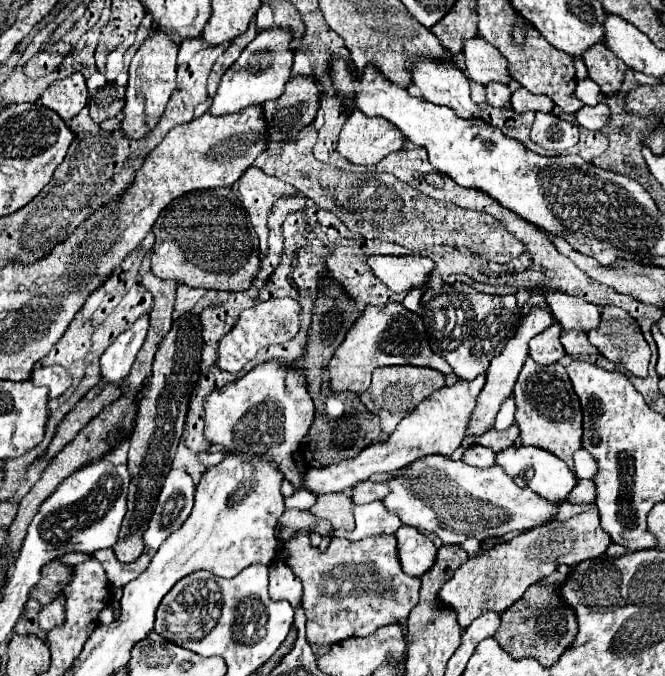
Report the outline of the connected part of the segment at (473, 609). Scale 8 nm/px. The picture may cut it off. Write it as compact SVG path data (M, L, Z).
M597 510L583 512L567 522L555 520L553 524L545 524L541 528L521 532L505 544L497 544L491 550L471 556L465 564L461 564L455 570L453 578L443 584L441 592L437 592L437 602L443 608L455 610L461 630L465 630L483 612L489 610L499 614L505 612L511 604L515 604L525 594L525 590L531 584L555 572L559 564L575 566L583 560L599 558L609 544L611 544L609 536L601 532Z

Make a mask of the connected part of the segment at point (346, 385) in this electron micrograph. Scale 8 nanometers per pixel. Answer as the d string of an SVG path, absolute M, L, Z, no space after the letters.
M389 302L385 306L367 306L365 308L361 318L347 332L347 338L343 340L343 344L337 348L327 370L329 370L333 392L349 390L355 394L363 394L371 384L373 368L403 366L403 364L427 366L445 376L455 376L453 368L431 350L423 320L417 314L403 308L403 304Z

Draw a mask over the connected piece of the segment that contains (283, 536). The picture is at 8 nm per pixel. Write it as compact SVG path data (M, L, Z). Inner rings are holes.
M287 508L275 526L275 536L279 542L289 542L297 532L317 532L323 538L333 538L333 526L329 520L317 518L309 510Z

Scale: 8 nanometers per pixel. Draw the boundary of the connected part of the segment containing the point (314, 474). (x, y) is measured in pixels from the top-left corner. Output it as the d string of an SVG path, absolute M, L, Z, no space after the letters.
M485 374L477 376L475 380L459 380L453 386L439 388L435 394L431 394L427 400L419 402L415 410L411 410L395 428L395 432L385 440L377 442L369 448L365 448L357 458L343 460L339 464L327 466L327 468L307 468L305 472L305 488L317 494L327 492L343 492L345 488L355 486L357 482L367 480L375 472L393 472L399 470L413 460L427 456L427 454L443 454L449 456L461 446L461 428L469 422L469 416L473 412L473 404L485 384Z

